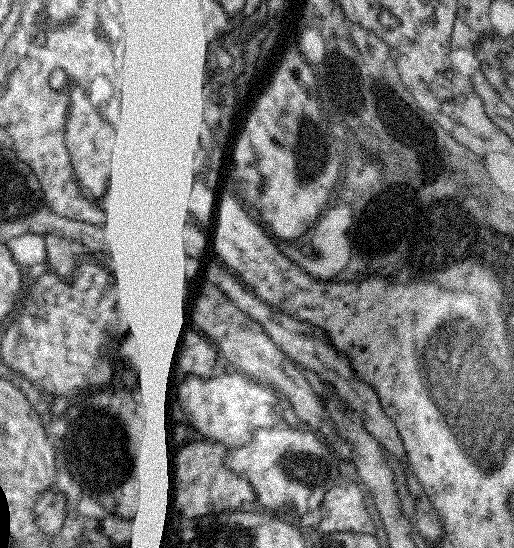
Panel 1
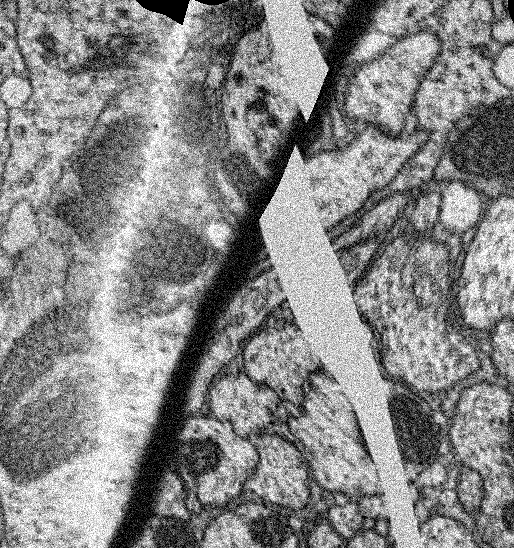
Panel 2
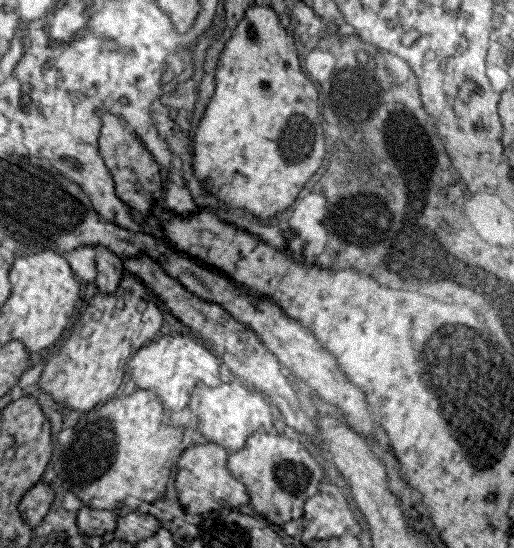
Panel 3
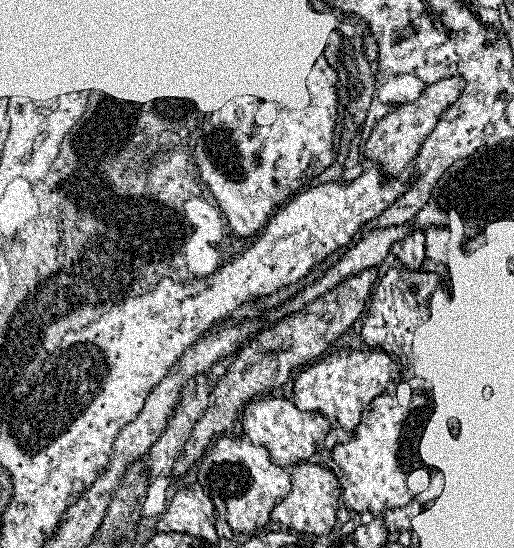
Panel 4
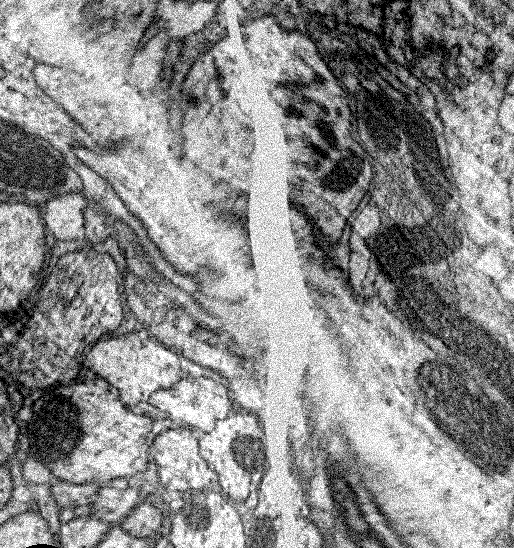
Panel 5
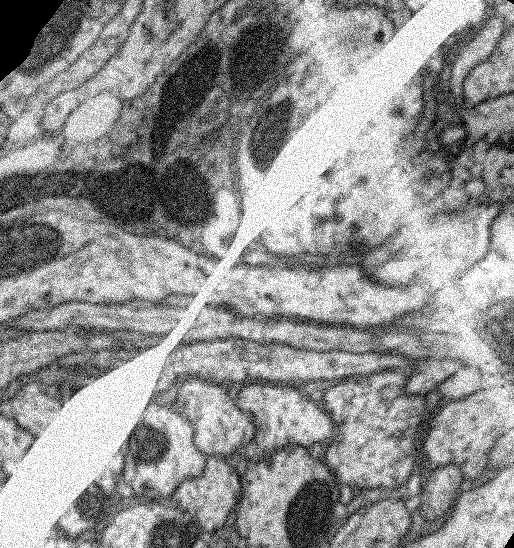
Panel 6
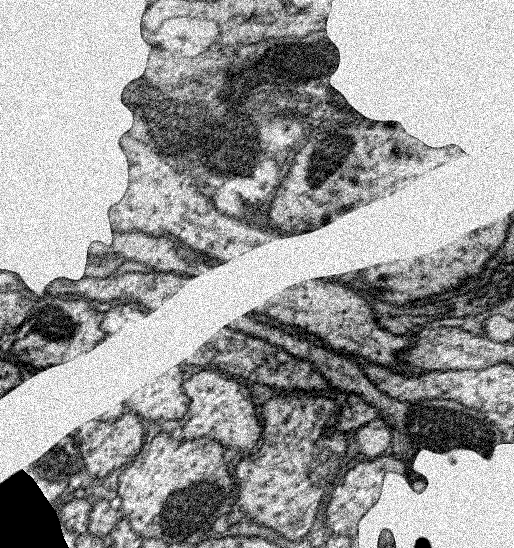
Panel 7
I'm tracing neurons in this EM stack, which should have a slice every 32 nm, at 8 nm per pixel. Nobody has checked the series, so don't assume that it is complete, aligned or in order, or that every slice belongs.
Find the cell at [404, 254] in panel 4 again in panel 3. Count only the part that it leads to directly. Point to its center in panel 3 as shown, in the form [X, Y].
[108, 268]

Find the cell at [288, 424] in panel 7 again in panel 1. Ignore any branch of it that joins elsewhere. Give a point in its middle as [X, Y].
[56, 348]

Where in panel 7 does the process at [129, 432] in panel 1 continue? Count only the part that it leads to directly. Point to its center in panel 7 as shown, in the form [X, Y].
[168, 492]

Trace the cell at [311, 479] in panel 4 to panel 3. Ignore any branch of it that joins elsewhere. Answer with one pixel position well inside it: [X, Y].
[205, 485]

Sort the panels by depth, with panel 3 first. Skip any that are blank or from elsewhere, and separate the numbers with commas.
3, 6, 1, 7, 4, 2, 5

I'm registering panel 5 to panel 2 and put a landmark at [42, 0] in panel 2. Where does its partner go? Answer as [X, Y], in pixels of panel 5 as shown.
[499, 15]

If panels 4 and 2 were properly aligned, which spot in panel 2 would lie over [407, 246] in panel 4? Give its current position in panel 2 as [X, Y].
[421, 210]

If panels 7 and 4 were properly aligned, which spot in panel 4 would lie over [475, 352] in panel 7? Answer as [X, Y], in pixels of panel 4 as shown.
[412, 122]

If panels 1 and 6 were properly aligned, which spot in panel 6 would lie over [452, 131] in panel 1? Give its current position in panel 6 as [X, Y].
[146, 81]

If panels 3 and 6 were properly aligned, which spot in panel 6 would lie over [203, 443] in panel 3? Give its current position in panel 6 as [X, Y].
[228, 463]

